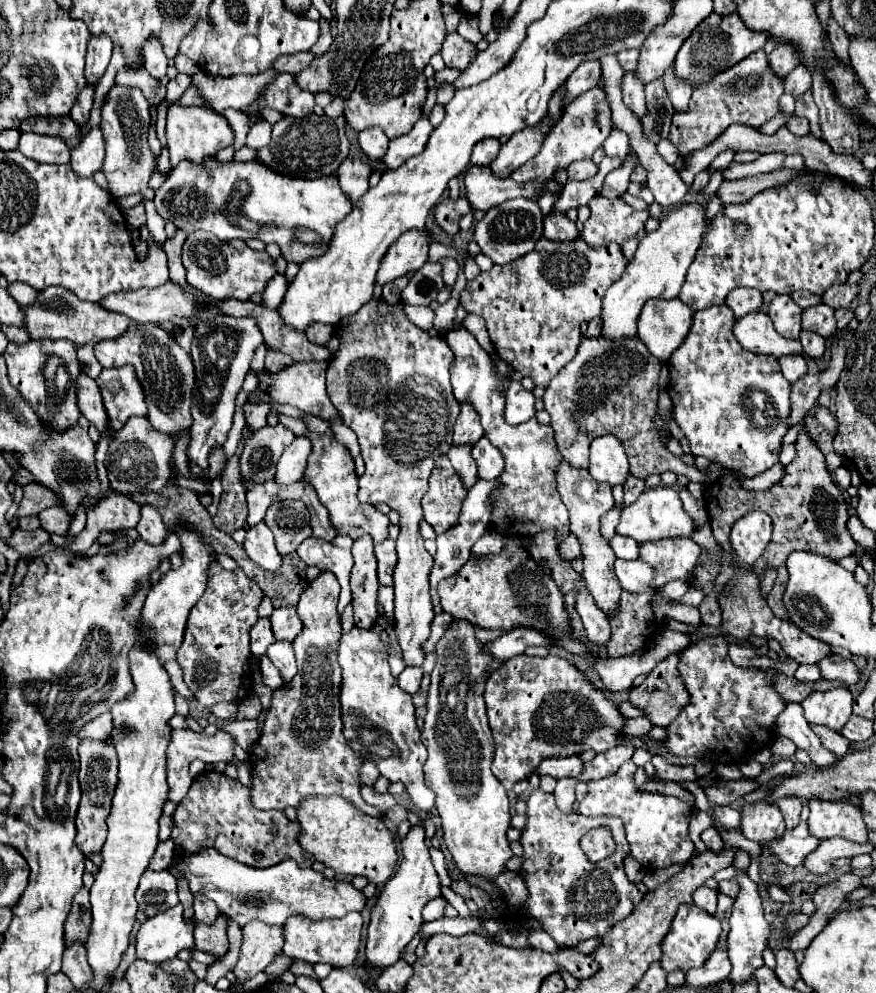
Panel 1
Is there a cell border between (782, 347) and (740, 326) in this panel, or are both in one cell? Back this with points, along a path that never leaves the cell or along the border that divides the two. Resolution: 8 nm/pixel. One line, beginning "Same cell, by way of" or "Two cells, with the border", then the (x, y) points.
Same cell, by way of (777, 346)

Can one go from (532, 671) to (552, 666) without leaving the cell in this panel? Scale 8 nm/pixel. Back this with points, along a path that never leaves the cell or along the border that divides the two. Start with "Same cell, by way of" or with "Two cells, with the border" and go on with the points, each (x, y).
Same cell, by way of (542, 668)

